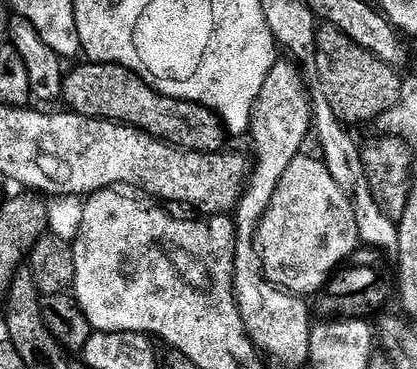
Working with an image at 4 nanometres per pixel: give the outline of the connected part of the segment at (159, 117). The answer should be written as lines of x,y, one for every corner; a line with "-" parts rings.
82,61
73,71
77,75
86,75
90,101
104,101
106,111
100,113
100,119
139,127
152,137
163,139
173,147
181,147
183,151
218,153
225,148
222,146
225,145
226,139
228,140
226,124
218,114
209,111
204,105
163,95
161,91
142,80
135,71
115,63

